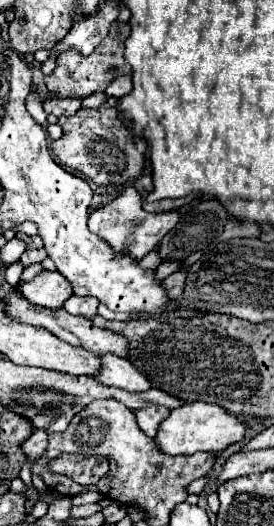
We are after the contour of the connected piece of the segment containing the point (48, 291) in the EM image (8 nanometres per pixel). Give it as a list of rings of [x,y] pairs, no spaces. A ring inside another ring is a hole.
[[[49,270],[39,272],[29,282],[19,282],[19,290],[31,304],[43,308],[63,308],[63,302],[73,294],[67,278]]]

